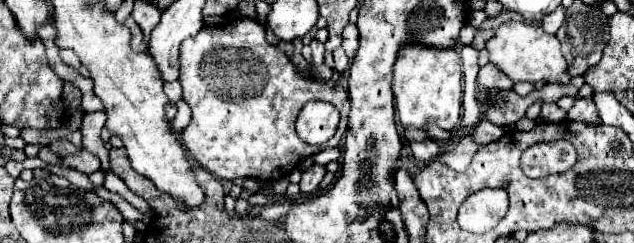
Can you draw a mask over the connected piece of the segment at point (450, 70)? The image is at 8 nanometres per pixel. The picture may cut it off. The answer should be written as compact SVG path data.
M404 45L394 65L392 87L402 127L424 129L426 125L438 125L444 131L456 129L462 107L462 61L456 51Z

